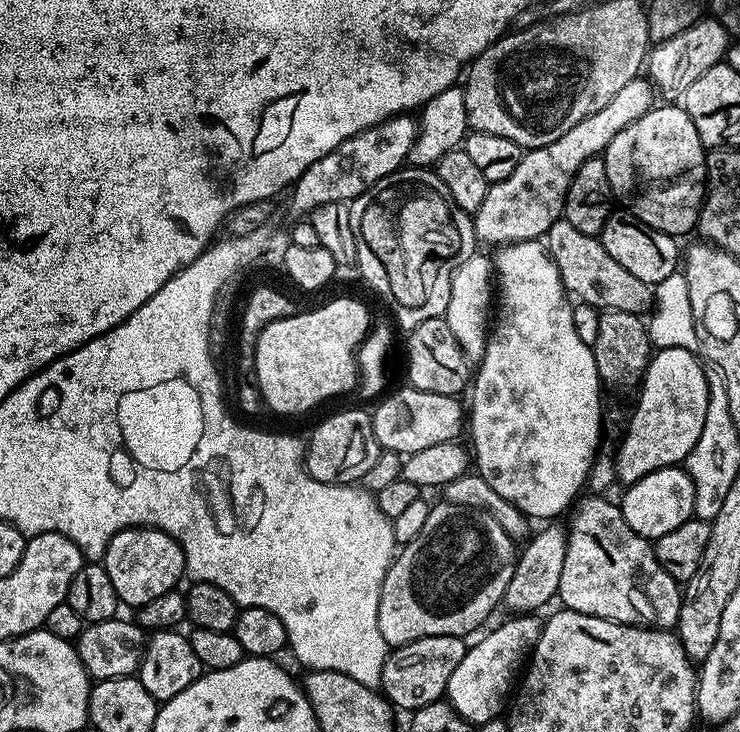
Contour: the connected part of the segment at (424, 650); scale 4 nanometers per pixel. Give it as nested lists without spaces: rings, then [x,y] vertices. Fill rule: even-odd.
[[[427,636],[401,648],[392,648],[382,666],[379,689],[384,699],[396,710],[415,710],[433,704],[447,693],[450,674],[458,670],[458,662],[462,662],[468,650],[463,636]]]

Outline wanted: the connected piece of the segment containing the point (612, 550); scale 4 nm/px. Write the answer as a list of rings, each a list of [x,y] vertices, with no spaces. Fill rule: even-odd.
[[[600,494],[589,495],[589,500],[581,499],[575,507],[574,513],[576,517],[572,520],[572,525],[567,525],[568,545],[566,546],[566,562],[562,566],[562,582],[558,582],[558,600],[561,605],[570,610],[574,610],[578,614],[590,614],[594,618],[606,618],[610,622],[618,622],[619,624],[638,624],[641,626],[651,626],[654,628],[662,628],[665,630],[675,629],[678,622],[678,614],[682,603],[682,588],[674,577],[671,576],[666,569],[658,562],[656,557],[656,549],[646,539],[642,538],[634,530],[630,530],[630,526],[626,526],[626,518],[620,513],[619,503],[612,504]]]

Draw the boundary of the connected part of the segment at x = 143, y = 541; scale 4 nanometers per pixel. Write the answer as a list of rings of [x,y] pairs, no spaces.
[[[141,526],[128,528],[110,538],[108,549],[104,551],[102,561],[110,574],[110,582],[116,587],[116,596],[121,605],[139,606],[154,602],[158,594],[177,587],[182,576],[182,546],[170,534],[157,528]]]

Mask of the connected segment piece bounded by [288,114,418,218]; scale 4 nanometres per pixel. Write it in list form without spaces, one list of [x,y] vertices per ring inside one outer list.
[[[401,114],[354,134],[354,138],[346,138],[334,150],[330,150],[326,158],[318,158],[314,166],[307,168],[296,179],[290,189],[289,214],[292,218],[304,218],[318,206],[326,206],[326,202],[348,204],[356,200],[370,186],[374,186],[374,182],[405,167],[417,131],[417,121],[411,115]]]

